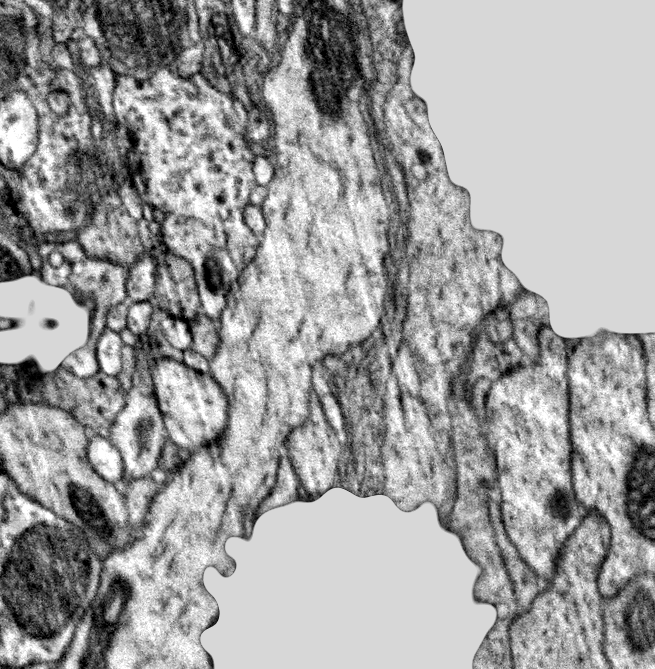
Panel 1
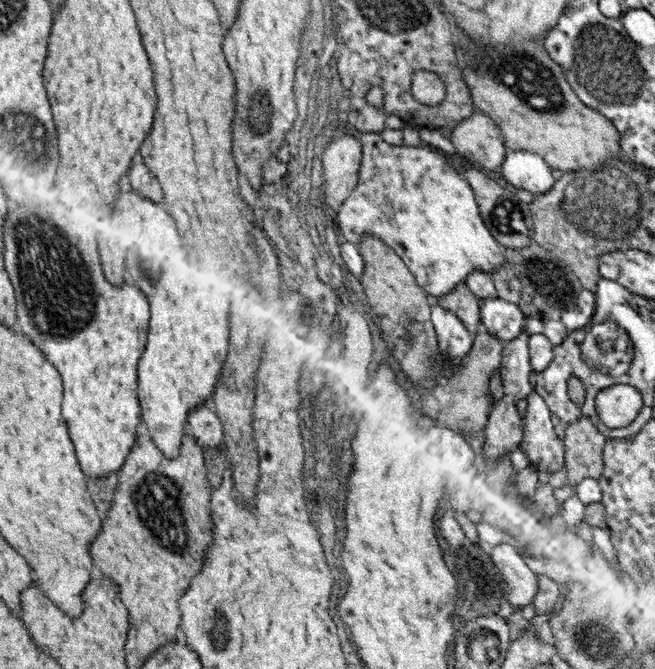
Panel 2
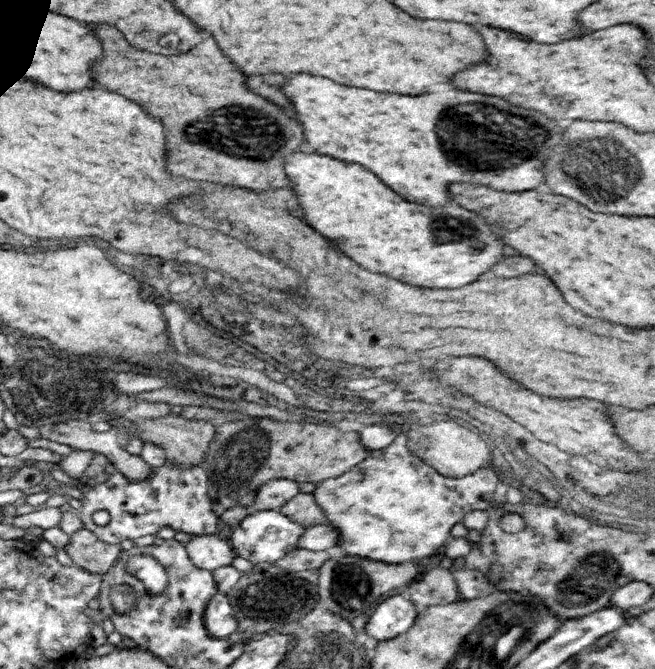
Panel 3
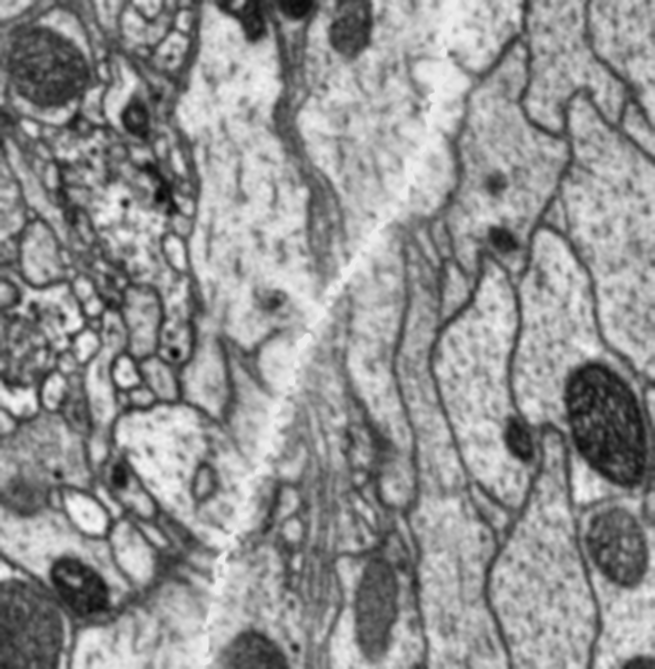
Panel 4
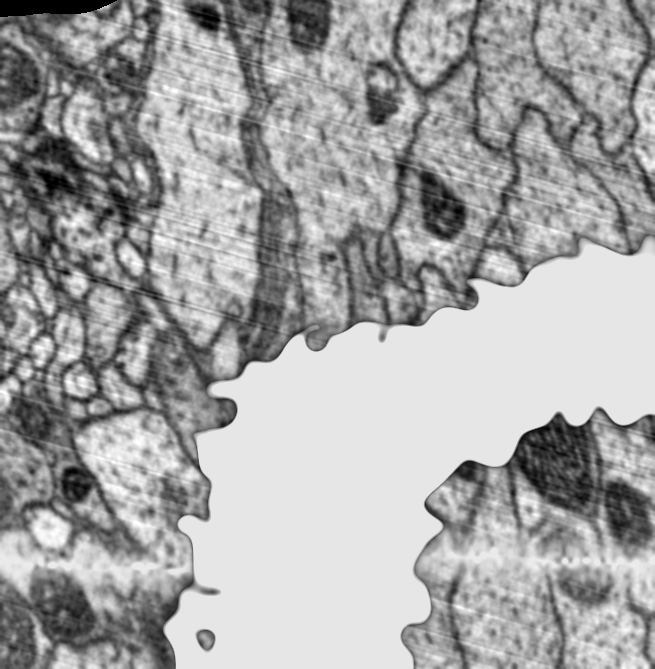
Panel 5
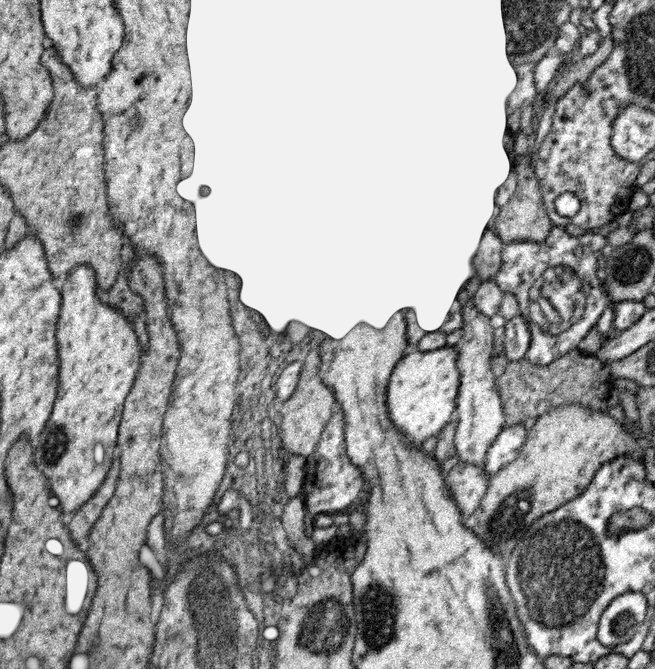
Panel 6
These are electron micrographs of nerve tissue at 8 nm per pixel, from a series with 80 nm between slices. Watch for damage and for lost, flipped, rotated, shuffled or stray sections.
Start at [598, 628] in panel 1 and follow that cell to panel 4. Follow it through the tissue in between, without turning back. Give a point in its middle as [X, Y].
[546, 613]

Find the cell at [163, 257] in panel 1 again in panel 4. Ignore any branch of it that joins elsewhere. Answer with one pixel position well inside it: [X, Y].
[141, 314]

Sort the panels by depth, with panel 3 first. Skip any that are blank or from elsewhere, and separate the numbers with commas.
3, 2, 5, 4, 6, 1

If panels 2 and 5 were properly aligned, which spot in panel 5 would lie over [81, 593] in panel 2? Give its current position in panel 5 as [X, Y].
[518, 122]

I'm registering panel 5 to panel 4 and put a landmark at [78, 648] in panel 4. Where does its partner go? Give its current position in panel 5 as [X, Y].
[54, 655]

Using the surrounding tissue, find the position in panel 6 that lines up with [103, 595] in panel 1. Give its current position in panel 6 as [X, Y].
[500, 582]

